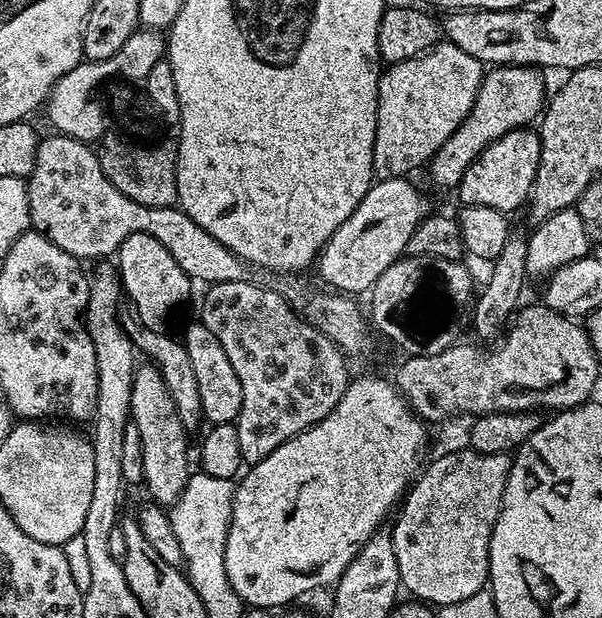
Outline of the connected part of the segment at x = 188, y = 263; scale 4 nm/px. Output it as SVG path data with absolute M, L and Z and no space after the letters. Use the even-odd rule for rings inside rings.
M58 132L48 135L40 141L35 167L26 179L30 229L57 244L61 252L69 252L69 256L80 260L107 260L129 236L144 234L161 240L173 252L173 260L196 283L246 282L252 277L253 270L248 263L225 248L221 240L213 240L185 211L175 206L149 208L137 204L137 200L129 200L125 192L117 192L105 172L101 172L98 153L88 143Z

